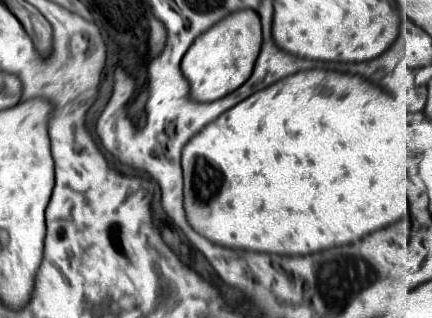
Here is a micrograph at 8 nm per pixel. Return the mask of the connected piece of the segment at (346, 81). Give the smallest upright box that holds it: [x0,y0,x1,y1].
[182,70,416,256]

